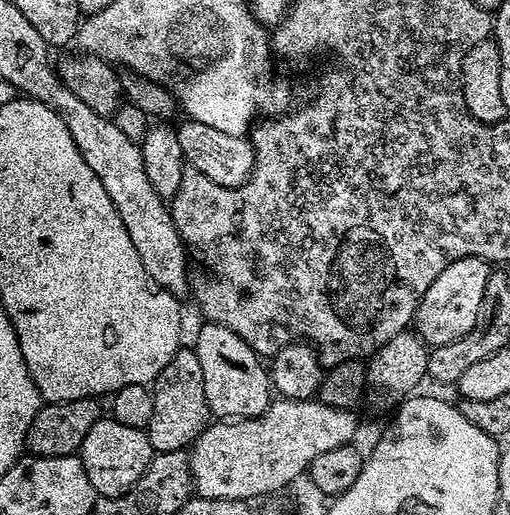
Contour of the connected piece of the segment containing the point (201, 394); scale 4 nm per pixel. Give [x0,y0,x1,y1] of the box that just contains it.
[146,348,210,453]

